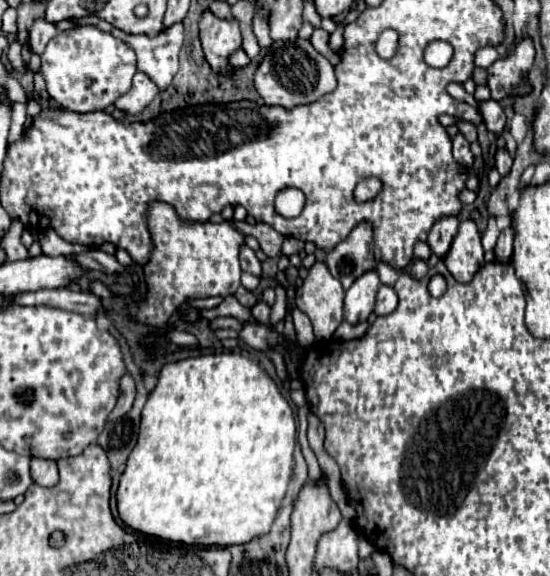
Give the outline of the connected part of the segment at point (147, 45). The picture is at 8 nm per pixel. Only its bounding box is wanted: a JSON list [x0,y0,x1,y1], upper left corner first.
[71,16,183,90]

